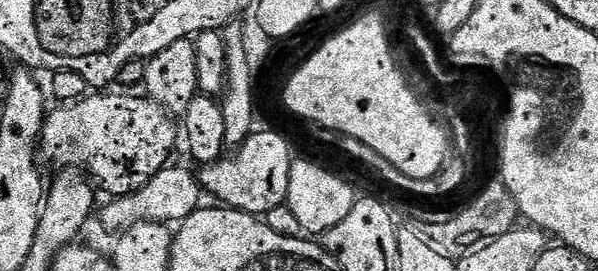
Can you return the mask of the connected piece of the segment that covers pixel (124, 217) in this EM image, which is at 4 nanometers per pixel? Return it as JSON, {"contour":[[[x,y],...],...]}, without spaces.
{"contour":[[[169,165],[162,168],[145,187],[138,189],[133,195],[121,195],[108,201],[112,203],[106,204],[104,208],[101,206],[98,219],[100,215],[101,225],[108,231],[116,231],[115,233],[123,233],[133,223],[138,222],[179,225],[200,210],[202,206],[200,194],[202,195],[200,180],[193,172],[191,175],[184,167]]]}

